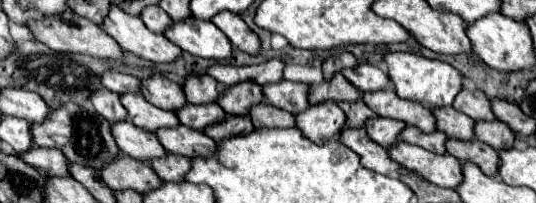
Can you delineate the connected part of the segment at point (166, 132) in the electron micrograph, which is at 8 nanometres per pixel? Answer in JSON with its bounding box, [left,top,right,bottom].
[155,125,215,157]

